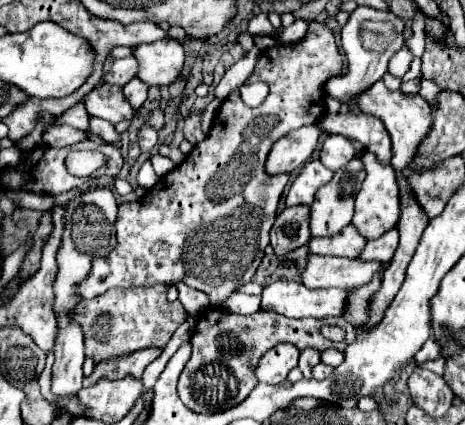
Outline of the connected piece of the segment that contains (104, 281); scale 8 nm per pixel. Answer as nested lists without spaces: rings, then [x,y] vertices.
[[[312,21],[306,37],[296,45],[276,45],[260,53],[258,65],[254,69],[252,81],[264,81],[270,87],[266,101],[260,107],[248,107],[240,99],[240,91],[232,91],[214,117],[214,125],[206,139],[198,143],[182,165],[174,167],[168,175],[160,177],[158,183],[148,189],[148,193],[136,201],[120,203],[116,219],[116,247],[106,259],[94,259],[88,279],[80,285],[82,299],[94,299],[114,287],[138,287],[138,285],[172,285],[178,281],[208,295],[212,305],[222,305],[240,285],[248,283],[256,273],[264,249],[268,245],[268,231],[276,219],[276,209],[280,195],[290,179],[290,173],[268,175],[264,163],[268,151],[276,139],[284,137],[288,131],[318,123],[326,113],[326,83],[332,77],[342,75],[342,55],[338,51],[334,33]]]

